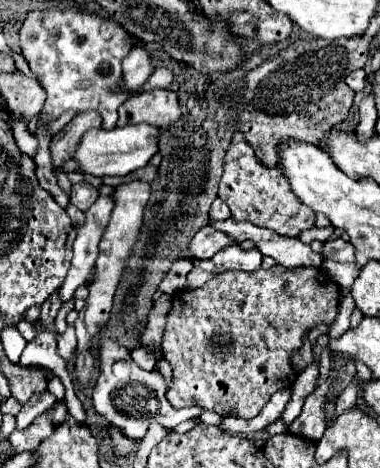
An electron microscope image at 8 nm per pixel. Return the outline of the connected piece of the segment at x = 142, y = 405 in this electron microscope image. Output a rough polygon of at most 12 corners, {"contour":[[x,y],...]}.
{"contour":[[99,340],[93,404],[127,438],[199,416],[175,409],[157,372],[127,348]]}

